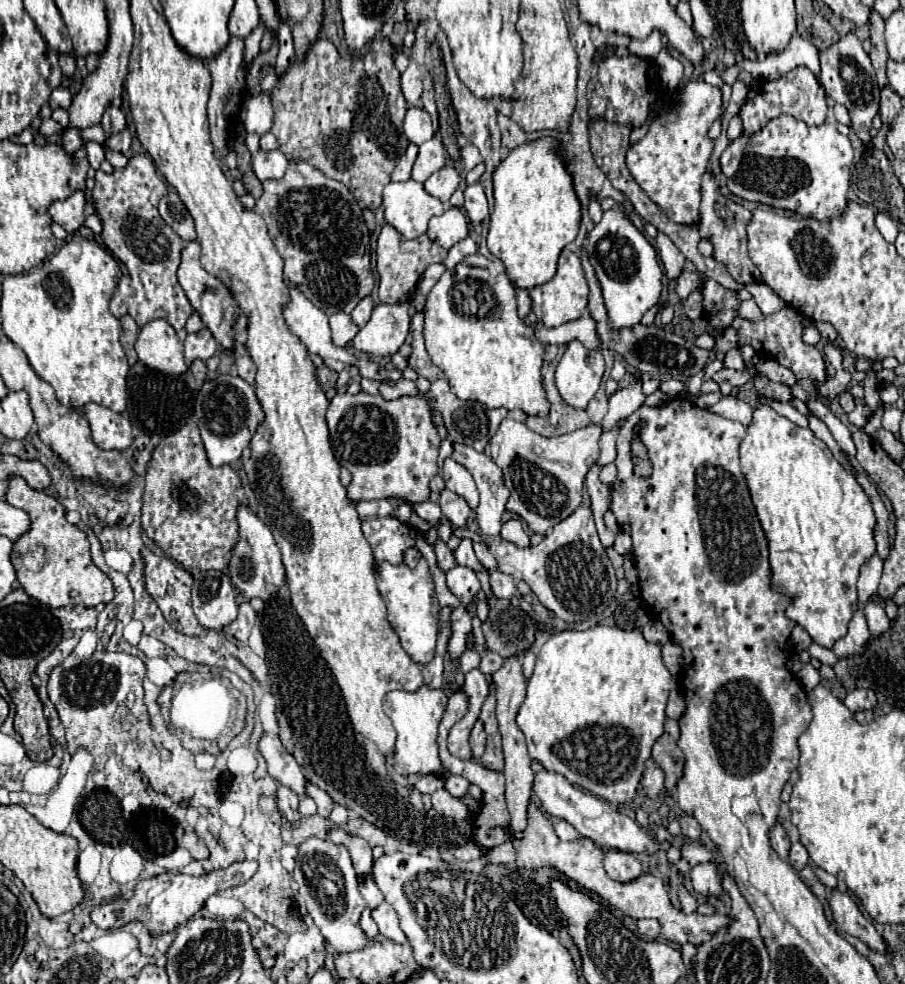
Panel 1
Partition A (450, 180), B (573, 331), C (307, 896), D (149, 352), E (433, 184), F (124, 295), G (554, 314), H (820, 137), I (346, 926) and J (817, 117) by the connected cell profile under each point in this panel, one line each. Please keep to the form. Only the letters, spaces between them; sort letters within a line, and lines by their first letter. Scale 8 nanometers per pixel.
A E
B
C I
D
F
G
H
J

